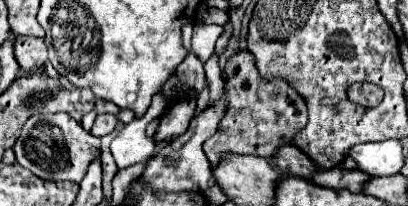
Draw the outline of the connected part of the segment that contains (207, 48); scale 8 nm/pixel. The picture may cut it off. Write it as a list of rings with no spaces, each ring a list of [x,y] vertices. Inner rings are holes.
[[[196,24],[194,26],[194,36],[192,36],[192,50],[196,56],[206,62],[212,52],[218,36],[222,34],[222,26],[208,26],[208,24]]]

